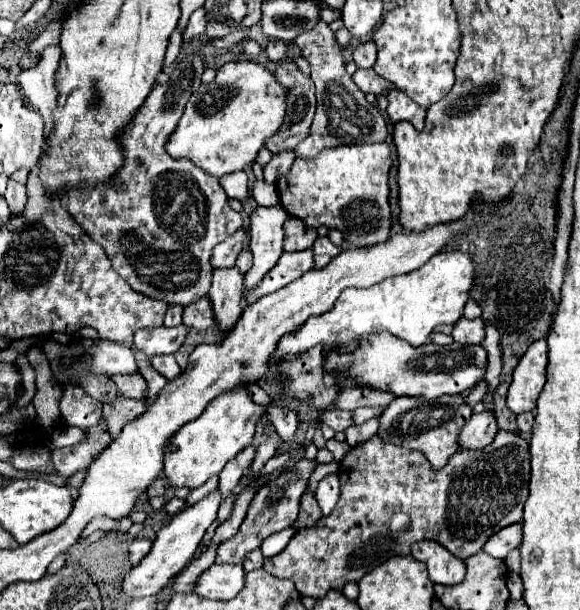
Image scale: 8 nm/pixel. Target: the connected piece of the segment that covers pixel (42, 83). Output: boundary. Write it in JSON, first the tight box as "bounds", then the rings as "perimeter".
{"bounds":[19,45,61,145],"perimeter":[[[57,45],[47,47],[41,53],[39,65],[19,75],[19,87],[23,95],[41,113],[45,121],[45,143],[47,145],[49,145],[49,137],[55,127],[53,109],[57,107],[57,97],[59,97],[59,91],[55,87],[55,73],[59,69],[59,61],[61,61],[61,49]]]}

